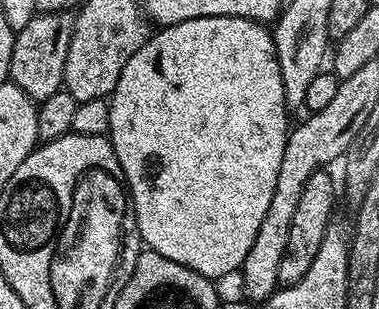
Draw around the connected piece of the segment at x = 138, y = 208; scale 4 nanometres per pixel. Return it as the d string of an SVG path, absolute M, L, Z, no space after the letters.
M189 18L185 22L168 24L160 27L148 36L145 46L125 62L125 70L121 70L121 78L117 78L117 86L109 97L109 130L113 150L117 154L117 162L121 162L123 179L126 180L131 194L131 204L135 208L135 221L139 227L139 239L150 251L161 254L173 262L181 262L181 266L189 266L189 270L197 270L197 274L218 278L230 272L238 273L245 262L245 254L249 254L249 246L253 246L253 238L257 238L257 230L261 230L261 222L269 211L269 202L273 199L273 190L277 186L277 170L281 170L281 158L285 154L285 142L289 131L287 124L289 109L285 98L285 86L281 82L281 66L277 62L274 35L256 20L245 18Z

